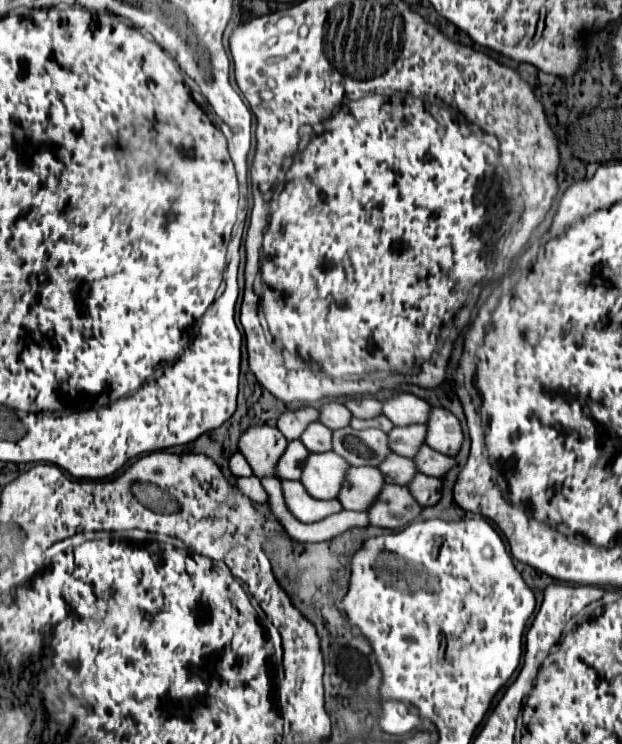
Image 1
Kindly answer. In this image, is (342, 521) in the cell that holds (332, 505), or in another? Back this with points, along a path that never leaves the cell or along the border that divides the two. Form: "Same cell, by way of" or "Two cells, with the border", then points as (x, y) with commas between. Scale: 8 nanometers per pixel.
Two cells, with the border (281, 480), (287, 507), (300, 522), (319, 522), (337, 513), (337, 511), (341, 511), (342, 508)

